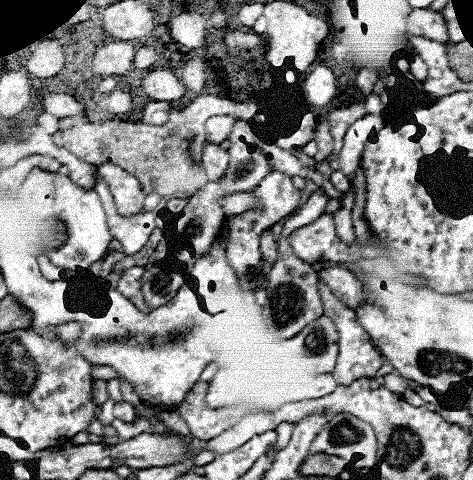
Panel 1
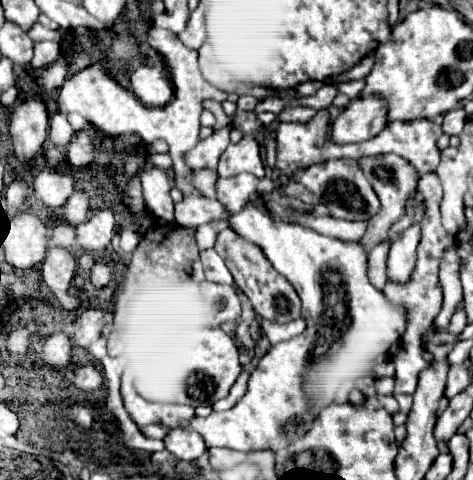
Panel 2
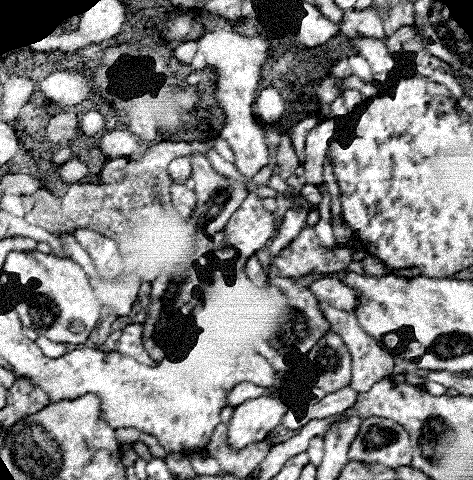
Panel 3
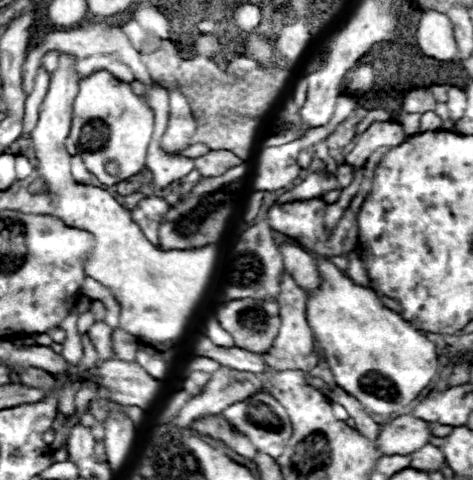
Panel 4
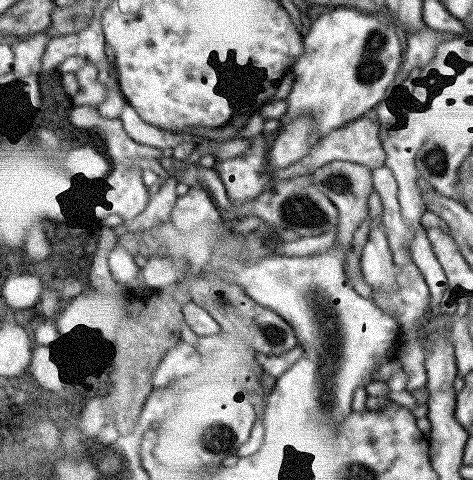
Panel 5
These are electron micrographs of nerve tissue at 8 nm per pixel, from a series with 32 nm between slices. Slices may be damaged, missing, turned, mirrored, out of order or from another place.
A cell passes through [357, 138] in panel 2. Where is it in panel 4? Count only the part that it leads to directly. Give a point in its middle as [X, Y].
[299, 267]

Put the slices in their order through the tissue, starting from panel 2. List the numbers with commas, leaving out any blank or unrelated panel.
2, 5, 1, 3, 4

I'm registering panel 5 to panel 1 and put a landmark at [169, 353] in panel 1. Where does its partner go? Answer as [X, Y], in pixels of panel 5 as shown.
[343, 331]

